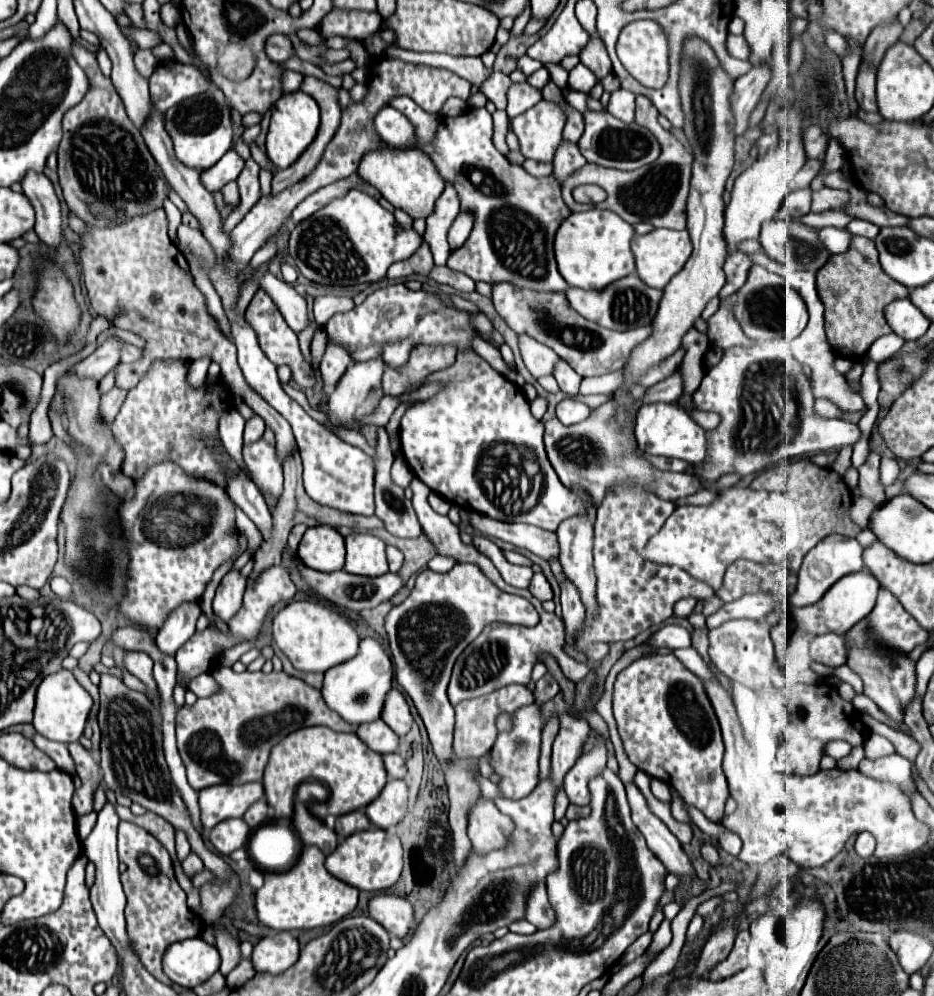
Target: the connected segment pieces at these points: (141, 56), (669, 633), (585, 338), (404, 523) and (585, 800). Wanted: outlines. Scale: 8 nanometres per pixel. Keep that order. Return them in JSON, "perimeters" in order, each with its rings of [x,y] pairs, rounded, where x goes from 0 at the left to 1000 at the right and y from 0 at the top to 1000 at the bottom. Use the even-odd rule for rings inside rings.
{"perimeters":[[[[147,50],[145,54],[145,66],[147,66],[147,72],[153,76],[153,78],[160,78],[168,66],[168,58],[164,56],[162,50]]],[[[714,627],[710,631],[706,631],[695,643],[693,649],[697,651],[736,651],[740,649],[740,637],[731,631],[731,629],[723,629],[723,627]]],[[[543,283],[528,285],[528,305],[547,331],[551,331],[554,335],[566,335],[575,343],[586,345],[590,351],[596,353],[596,357],[605,359],[620,378],[643,378],[656,371],[665,371],[673,361],[676,351],[682,345],[686,345],[691,339],[695,339],[695,331],[697,331],[697,327],[678,329],[669,333],[643,329],[637,323],[622,319],[609,307],[605,295],[571,293],[571,291],[554,289]]],[[[404,428],[404,448],[401,448],[399,464],[401,464],[401,510],[404,510],[401,516],[412,524],[412,530],[425,540],[446,540],[446,538],[451,538],[453,532],[451,532],[451,526],[444,518],[440,502],[436,502],[431,490],[421,486],[421,482],[419,482],[416,472],[419,472],[419,466],[421,466],[421,454],[416,450],[416,438],[414,438],[410,428]]],[[[639,737],[639,743],[631,755],[620,759],[616,769],[605,779],[605,797],[611,807],[628,809],[631,807],[631,783],[643,777],[650,769],[650,741]]]]}

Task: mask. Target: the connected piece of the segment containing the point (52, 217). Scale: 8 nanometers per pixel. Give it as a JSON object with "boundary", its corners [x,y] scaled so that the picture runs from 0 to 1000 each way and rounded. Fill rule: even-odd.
{"boundary":[[[29,175],[22,187],[37,211],[37,233],[42,241],[55,251],[61,251],[65,245],[65,211],[55,181],[48,175]]]}

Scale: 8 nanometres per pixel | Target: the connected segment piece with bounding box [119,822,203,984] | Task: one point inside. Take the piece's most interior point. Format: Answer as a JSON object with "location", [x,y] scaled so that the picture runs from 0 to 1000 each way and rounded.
{"location":[168,919]}

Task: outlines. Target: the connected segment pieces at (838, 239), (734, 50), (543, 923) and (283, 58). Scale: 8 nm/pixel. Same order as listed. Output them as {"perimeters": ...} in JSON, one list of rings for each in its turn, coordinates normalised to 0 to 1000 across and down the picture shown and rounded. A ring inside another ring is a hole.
{"perimeters":[[[[881,229],[875,233],[881,247],[890,253],[890,255],[898,255],[898,253],[905,253],[909,249],[909,243],[911,243],[911,237],[909,233],[905,231],[898,231],[898,229]]],[[[781,34],[781,38],[778,38],[778,50],[781,50],[787,58],[793,58],[793,60],[800,60],[800,58],[802,58],[802,44],[798,42],[796,36]]],[[[577,888],[564,904],[564,914],[562,914],[562,924],[566,924],[575,934],[584,934],[592,930],[594,924],[594,914],[590,912],[584,896],[584,888]]],[[[292,34],[292,36],[286,40],[284,50],[286,50],[286,56],[288,56],[292,62],[299,62],[299,64],[307,62],[307,60],[314,56],[314,44],[312,44],[312,40],[309,40],[307,36],[303,36],[303,34]]]]}

